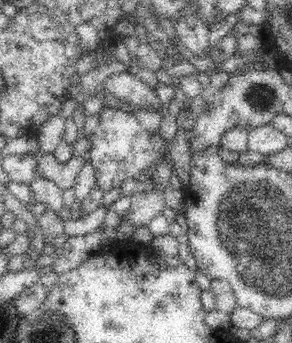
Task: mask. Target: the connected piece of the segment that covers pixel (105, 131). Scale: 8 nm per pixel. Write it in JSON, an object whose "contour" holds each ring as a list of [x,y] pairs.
{"contour":[[[115,107],[101,109],[100,122],[95,134],[91,137],[92,145],[89,151],[91,165],[95,169],[95,184],[107,193],[112,188],[121,186],[125,180],[133,179],[141,171],[154,168],[154,175],[150,180],[169,188],[169,179],[174,174],[174,166],[169,167],[163,162],[167,158],[167,141],[159,133],[146,132],[138,123],[133,112],[122,111]]]}

